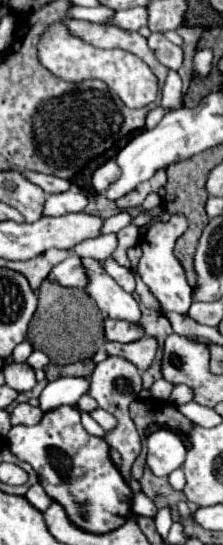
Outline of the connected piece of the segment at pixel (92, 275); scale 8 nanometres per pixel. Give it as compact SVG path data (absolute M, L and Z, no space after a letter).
M81 258L87 276L85 292L97 302L99 310L109 318L139 322L141 310L131 294L127 294L103 268L101 260Z

